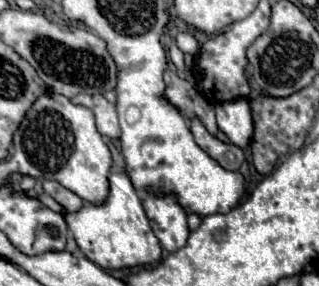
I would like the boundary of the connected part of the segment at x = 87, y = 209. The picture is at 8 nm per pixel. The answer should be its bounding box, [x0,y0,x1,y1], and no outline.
[33,172,163,270]

